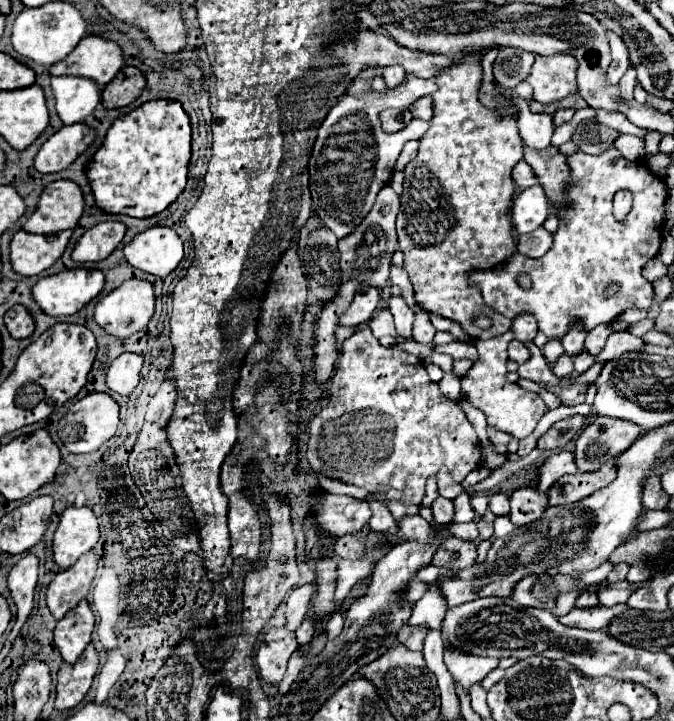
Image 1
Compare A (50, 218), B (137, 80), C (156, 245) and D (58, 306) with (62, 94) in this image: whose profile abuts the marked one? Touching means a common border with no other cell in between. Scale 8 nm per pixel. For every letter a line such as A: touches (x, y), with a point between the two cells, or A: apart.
A: apart
B: touches (100, 96)
C: apart
D: apart

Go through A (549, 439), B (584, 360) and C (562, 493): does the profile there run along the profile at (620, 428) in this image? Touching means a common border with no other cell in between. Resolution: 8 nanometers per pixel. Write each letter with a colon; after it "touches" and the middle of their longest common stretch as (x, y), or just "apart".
A: touches (581, 430)
B: apart
C: touches (599, 468)

